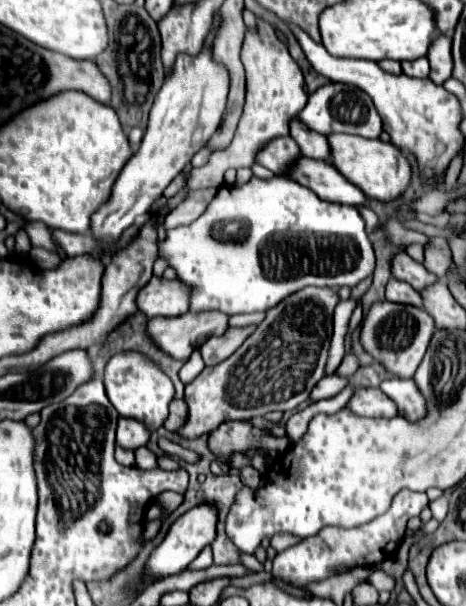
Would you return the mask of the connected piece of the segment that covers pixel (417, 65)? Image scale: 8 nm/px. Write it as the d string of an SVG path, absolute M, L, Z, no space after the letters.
M418 57L414 61L402 61L402 71L408 75L408 77L428 77L428 71L430 71L430 65L428 65L428 59L426 57Z

